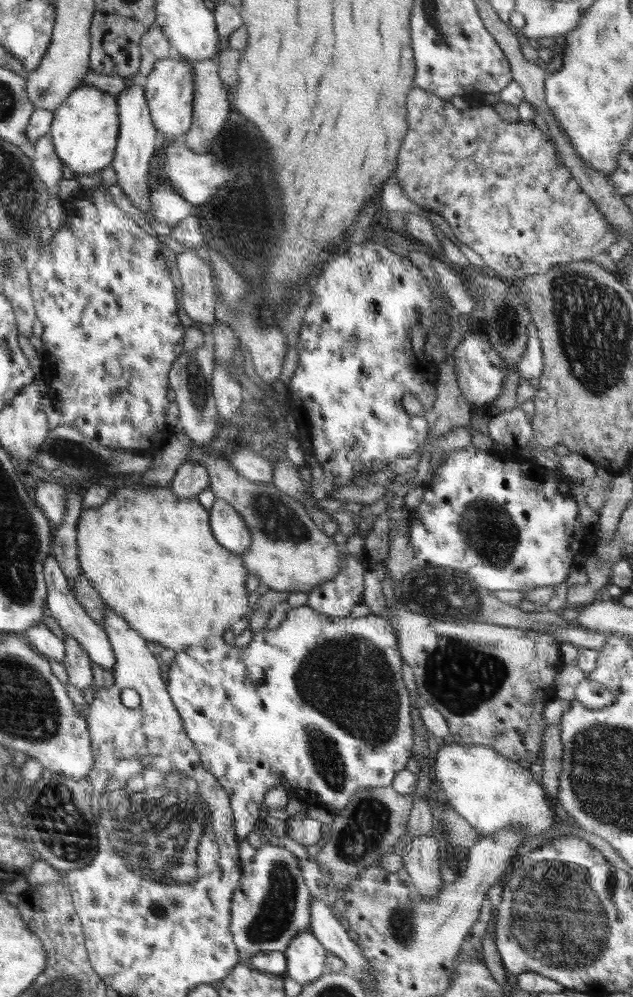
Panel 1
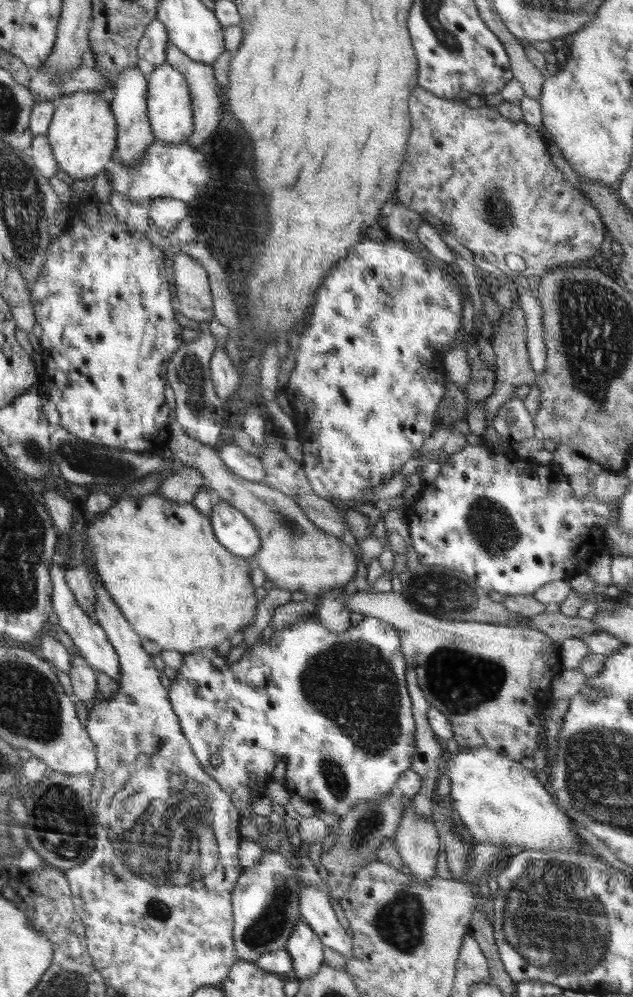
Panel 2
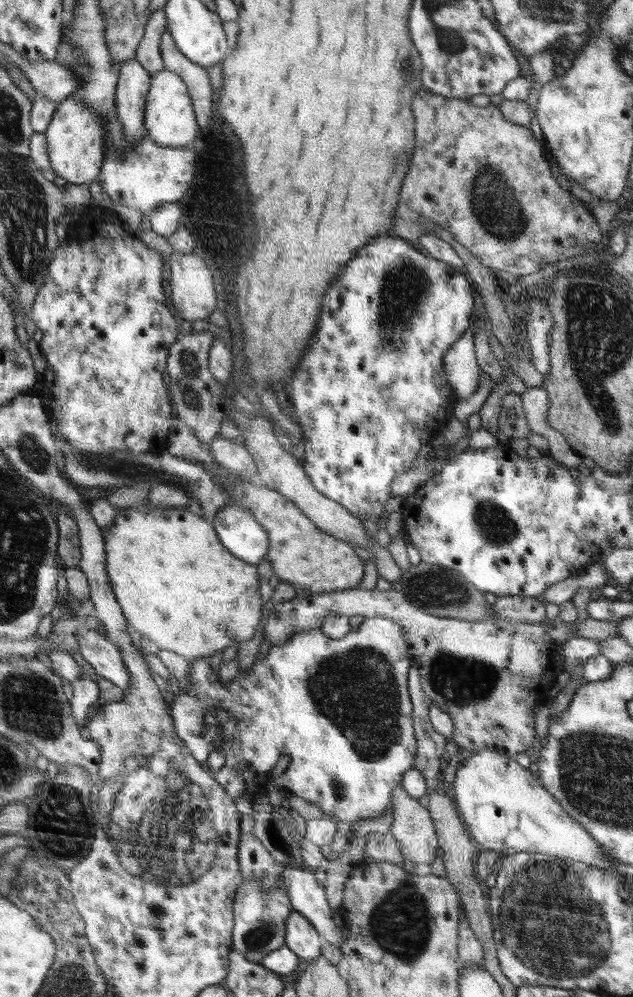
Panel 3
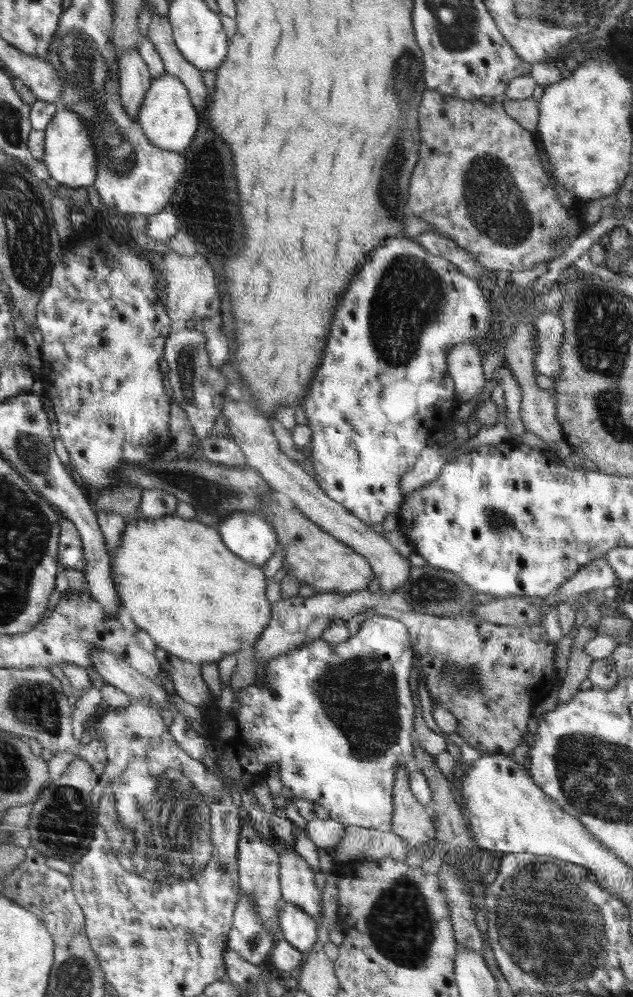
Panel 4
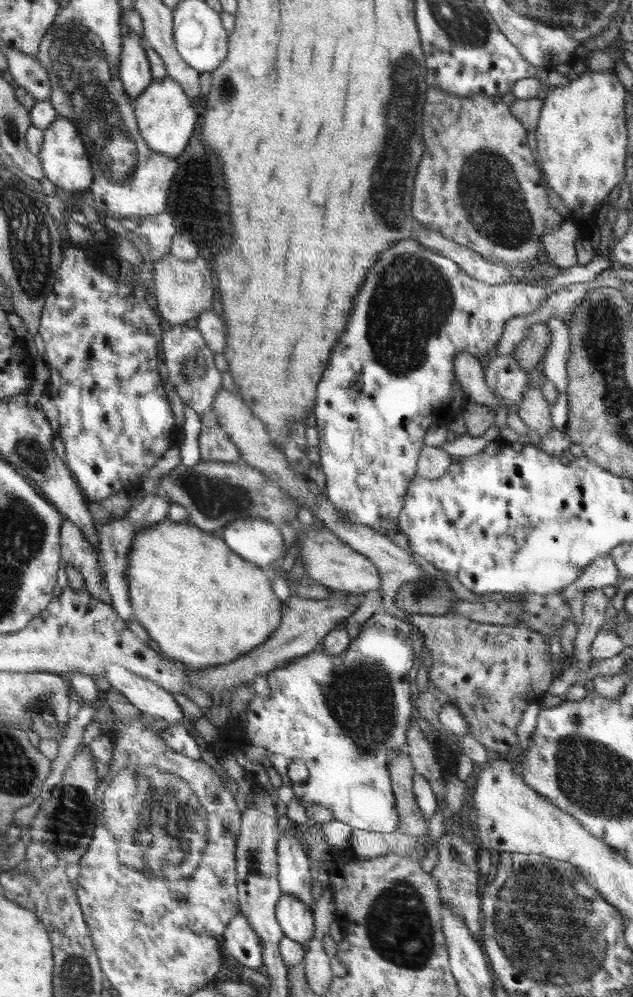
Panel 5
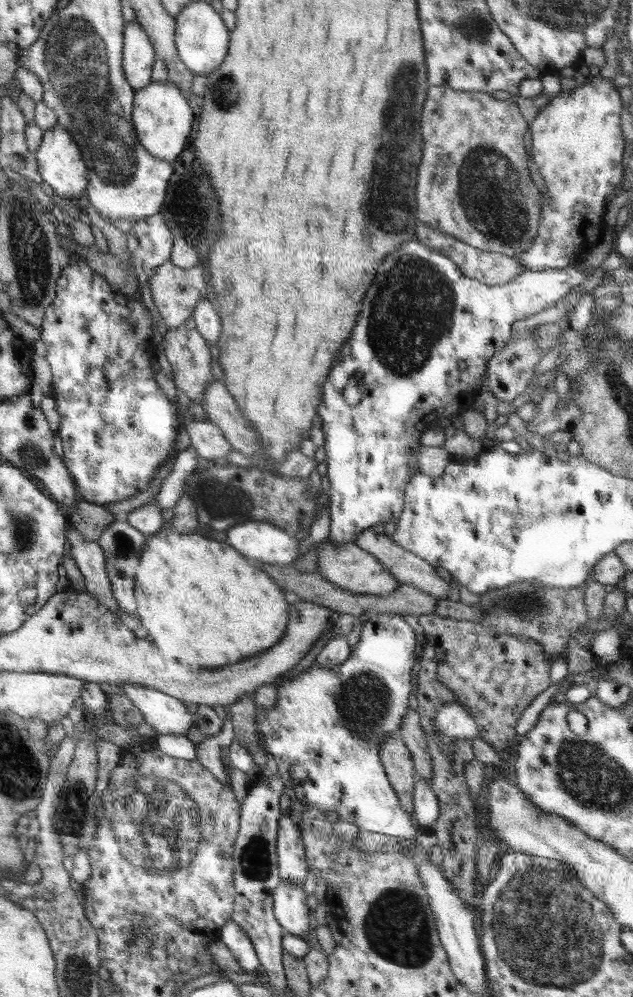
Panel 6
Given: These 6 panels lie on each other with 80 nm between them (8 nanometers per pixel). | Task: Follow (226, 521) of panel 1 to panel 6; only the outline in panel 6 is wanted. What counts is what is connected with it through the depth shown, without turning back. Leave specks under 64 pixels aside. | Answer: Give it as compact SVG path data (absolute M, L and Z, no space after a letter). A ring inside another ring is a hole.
M248 521L226 531L226 543L253 563L279 565L300 556L299 540L284 528L266 521Z

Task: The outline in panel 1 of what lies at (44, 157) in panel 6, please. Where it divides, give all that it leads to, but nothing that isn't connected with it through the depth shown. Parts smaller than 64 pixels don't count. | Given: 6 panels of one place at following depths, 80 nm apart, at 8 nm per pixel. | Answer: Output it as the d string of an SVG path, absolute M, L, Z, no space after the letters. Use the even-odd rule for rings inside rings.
M95 86L78 87L53 112L53 125L48 134L52 138L56 156L75 176L98 173L116 156L117 141L120 139L116 98Z

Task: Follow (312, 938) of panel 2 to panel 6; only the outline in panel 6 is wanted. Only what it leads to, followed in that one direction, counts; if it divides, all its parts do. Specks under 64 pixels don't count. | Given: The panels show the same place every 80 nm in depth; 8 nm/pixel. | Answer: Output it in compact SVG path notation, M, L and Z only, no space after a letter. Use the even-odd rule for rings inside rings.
M281 882L276 888L273 908L285 934L301 936L310 928L306 894L300 884Z

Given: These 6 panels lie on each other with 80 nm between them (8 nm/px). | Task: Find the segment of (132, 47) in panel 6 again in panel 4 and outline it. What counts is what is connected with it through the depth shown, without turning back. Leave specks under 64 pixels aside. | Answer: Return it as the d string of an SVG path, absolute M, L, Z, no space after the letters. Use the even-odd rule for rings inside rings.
M137 49L122 53L120 56L121 101L134 121L138 119L138 112L149 93L153 79L154 76L149 72L145 59Z

